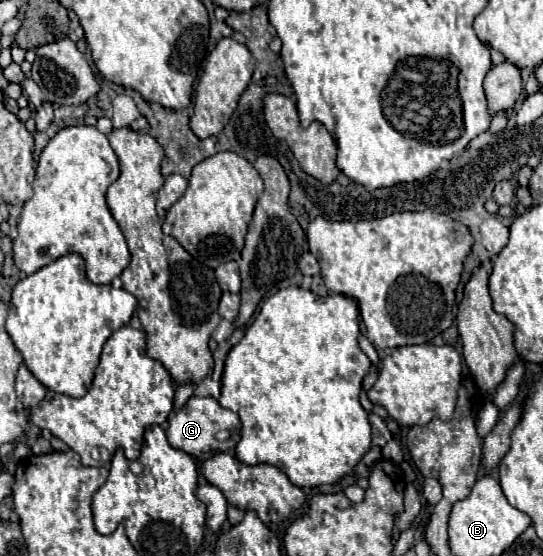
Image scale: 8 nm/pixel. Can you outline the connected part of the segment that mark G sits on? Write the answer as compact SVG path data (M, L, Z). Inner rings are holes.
M194 395L194 397L188 399L188 403L178 413L172 413L168 417L166 437L168 437L168 443L174 449L186 451L188 455L194 455L194 457L210 455L210 453L218 453L218 451L232 451L234 445L240 441L240 417L234 411L220 407L220 403L214 397L196 397ZM220 429L230 429L232 431L230 441L220 443L220 441L214 439L214 435Z

